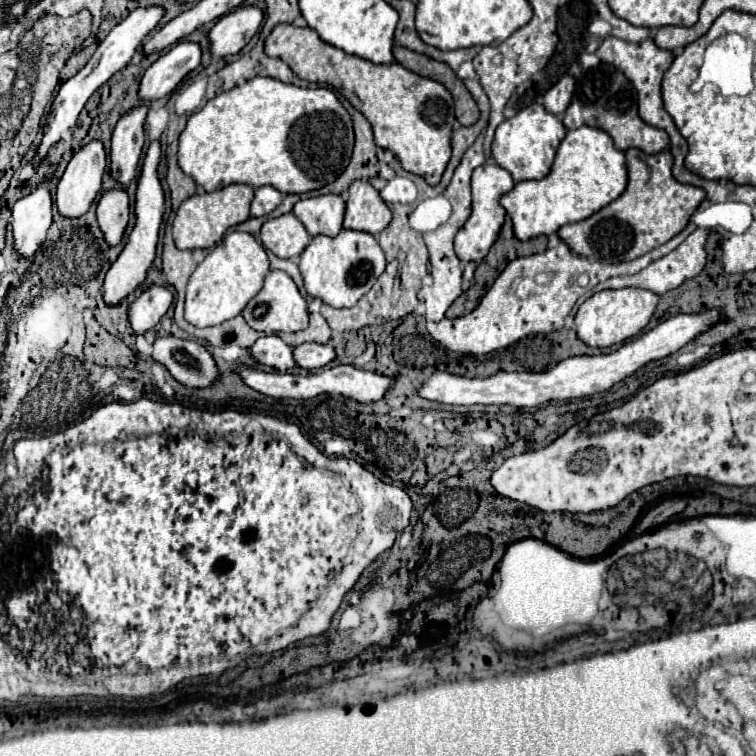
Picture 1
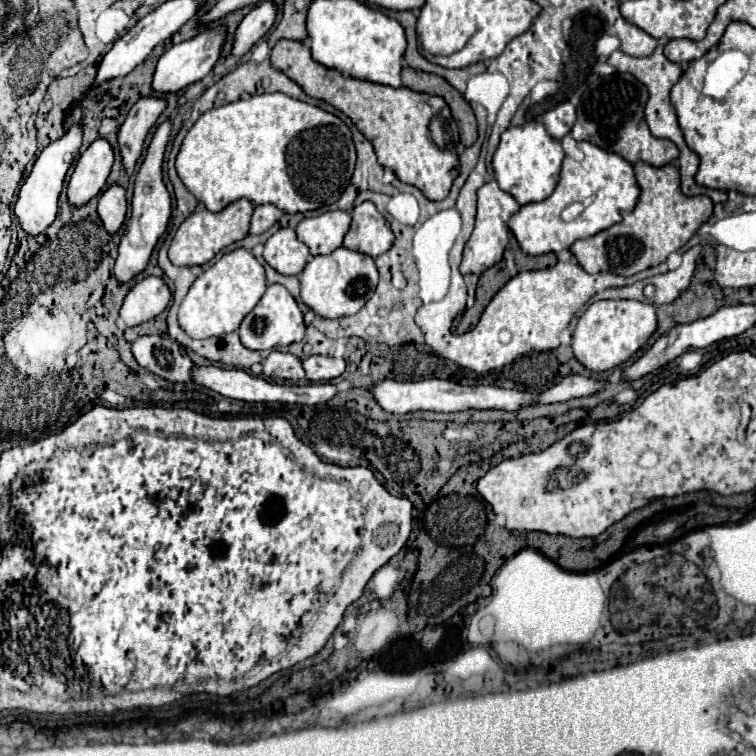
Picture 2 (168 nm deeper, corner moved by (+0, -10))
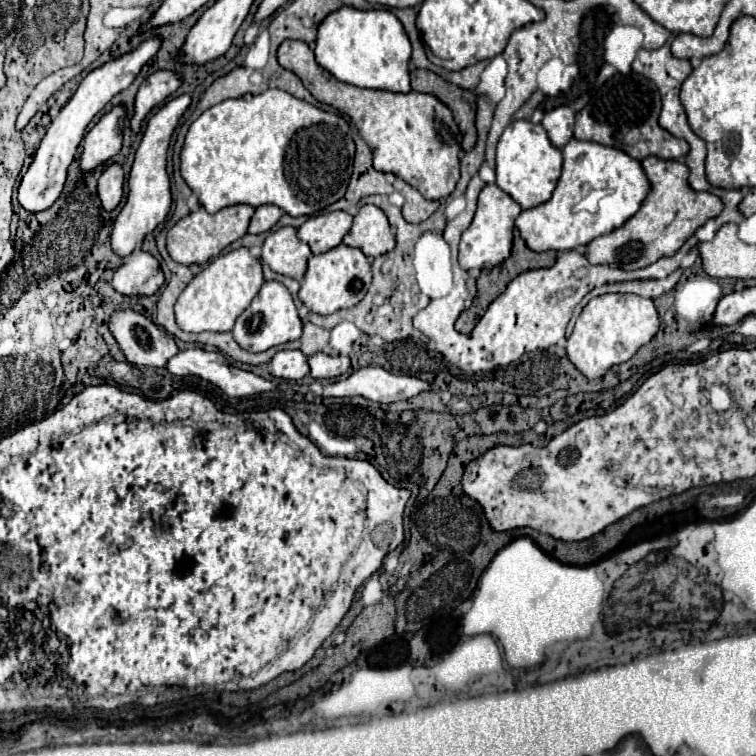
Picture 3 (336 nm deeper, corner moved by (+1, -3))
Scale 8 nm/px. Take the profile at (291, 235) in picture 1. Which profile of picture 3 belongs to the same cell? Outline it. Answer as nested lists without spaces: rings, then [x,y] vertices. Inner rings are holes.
[[[280,227],[270,233],[262,245],[262,261],[270,265],[272,271],[296,281],[304,277],[310,255],[310,247],[296,237],[294,227]]]

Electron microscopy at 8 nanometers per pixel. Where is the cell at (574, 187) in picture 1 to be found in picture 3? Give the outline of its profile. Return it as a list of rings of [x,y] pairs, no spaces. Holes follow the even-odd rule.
[[[572,139],[562,149],[562,155],[564,155],[562,177],[560,177],[550,201],[542,203],[534,209],[522,211],[520,217],[516,219],[520,237],[526,241],[526,245],[532,251],[538,251],[538,253],[550,251],[550,249],[570,251],[576,247],[584,247],[592,239],[618,229],[632,215],[636,215],[636,211],[644,203],[646,195],[650,193],[650,181],[644,175],[642,165],[620,149],[606,147],[606,145],[592,143],[592,141]],[[594,189],[612,189],[614,193],[608,195],[604,199],[604,203],[600,203],[600,211],[596,215],[590,215],[586,211],[572,213],[572,207]]]

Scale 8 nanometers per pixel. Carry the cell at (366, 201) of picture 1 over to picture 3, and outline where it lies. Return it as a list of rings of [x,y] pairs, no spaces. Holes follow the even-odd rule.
[[[364,205],[342,243],[360,249],[366,257],[380,257],[394,249],[394,233],[390,231],[390,223],[382,209]]]

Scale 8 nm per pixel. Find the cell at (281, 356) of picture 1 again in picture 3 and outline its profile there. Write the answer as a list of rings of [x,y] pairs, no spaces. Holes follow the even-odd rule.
[[[278,351],[270,361],[272,375],[278,379],[298,381],[310,373],[306,355],[302,351]]]

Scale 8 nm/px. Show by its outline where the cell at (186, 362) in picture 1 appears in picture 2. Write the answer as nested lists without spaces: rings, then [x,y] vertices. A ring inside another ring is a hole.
[[[141,336],[131,344],[135,360],[149,372],[169,380],[169,382],[193,382],[193,360],[187,356],[185,348],[175,340],[165,340],[161,336]]]

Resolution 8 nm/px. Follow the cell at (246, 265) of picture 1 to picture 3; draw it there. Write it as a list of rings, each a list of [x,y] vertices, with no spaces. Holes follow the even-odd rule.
[[[246,247],[234,249],[230,253],[222,253],[212,263],[208,263],[178,297],[174,305],[176,323],[182,331],[190,331],[190,333],[232,331],[236,317],[252,303],[262,283],[264,283],[262,265],[258,259],[250,255]]]

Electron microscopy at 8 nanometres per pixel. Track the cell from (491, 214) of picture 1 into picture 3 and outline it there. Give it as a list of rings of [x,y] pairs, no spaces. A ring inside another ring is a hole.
[[[486,185],[478,197],[478,211],[470,227],[462,233],[462,239],[458,245],[460,267],[470,271],[470,269],[492,269],[496,265],[502,265],[510,257],[514,221],[520,215],[520,211],[522,211],[520,205],[508,193],[504,193],[498,185]]]

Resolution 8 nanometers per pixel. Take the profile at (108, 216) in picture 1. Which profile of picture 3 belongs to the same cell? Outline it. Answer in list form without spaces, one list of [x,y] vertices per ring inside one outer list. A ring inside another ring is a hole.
[[[112,163],[104,169],[104,173],[98,179],[98,197],[102,201],[102,207],[106,211],[112,211],[118,207],[124,195],[124,169],[118,163]]]

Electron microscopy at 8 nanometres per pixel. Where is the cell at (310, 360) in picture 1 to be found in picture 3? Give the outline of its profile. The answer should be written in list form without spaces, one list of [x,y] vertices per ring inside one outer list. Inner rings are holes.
[[[316,353],[316,355],[308,357],[308,365],[310,365],[312,379],[334,379],[334,377],[340,377],[348,371],[350,359],[344,355],[330,357],[324,353]]]

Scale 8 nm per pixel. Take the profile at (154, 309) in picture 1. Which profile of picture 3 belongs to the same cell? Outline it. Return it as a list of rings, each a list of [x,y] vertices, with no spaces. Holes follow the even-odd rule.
[[[136,247],[124,263],[114,271],[112,287],[122,295],[152,295],[164,283],[160,263],[140,247]]]

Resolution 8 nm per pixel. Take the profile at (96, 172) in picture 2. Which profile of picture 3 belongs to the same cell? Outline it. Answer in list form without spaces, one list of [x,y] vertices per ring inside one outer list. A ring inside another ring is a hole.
[[[124,105],[112,107],[104,113],[98,123],[84,137],[84,153],[80,159],[80,169],[84,173],[96,169],[106,159],[112,159],[122,149],[122,129],[120,119],[126,115]]]

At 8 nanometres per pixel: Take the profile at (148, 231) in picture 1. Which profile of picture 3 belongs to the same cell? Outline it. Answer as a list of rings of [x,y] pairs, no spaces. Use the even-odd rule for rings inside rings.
[[[188,93],[178,95],[178,97],[170,99],[168,103],[164,103],[146,123],[146,131],[144,131],[142,143],[136,149],[134,165],[132,165],[132,171],[128,177],[128,197],[116,217],[112,233],[110,233],[112,249],[120,257],[130,255],[136,249],[136,245],[142,243],[144,237],[148,233],[152,233],[160,221],[166,219],[166,215],[170,211],[172,195],[170,195],[170,179],[166,173],[166,155],[168,155],[172,133],[180,121],[182,113],[190,107],[190,103],[192,103],[192,97]]]

